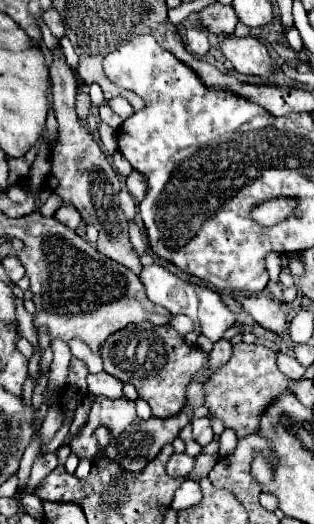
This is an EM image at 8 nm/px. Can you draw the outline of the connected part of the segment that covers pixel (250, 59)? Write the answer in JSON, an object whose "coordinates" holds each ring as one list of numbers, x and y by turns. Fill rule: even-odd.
{"coordinates":[[234,34,222,36,220,40,222,54,232,62,232,66,242,74,268,76,272,72,272,58,268,56,266,46,254,38,238,38]]}

